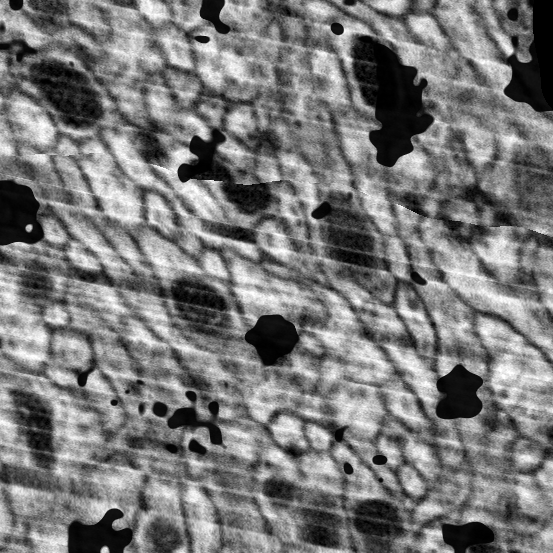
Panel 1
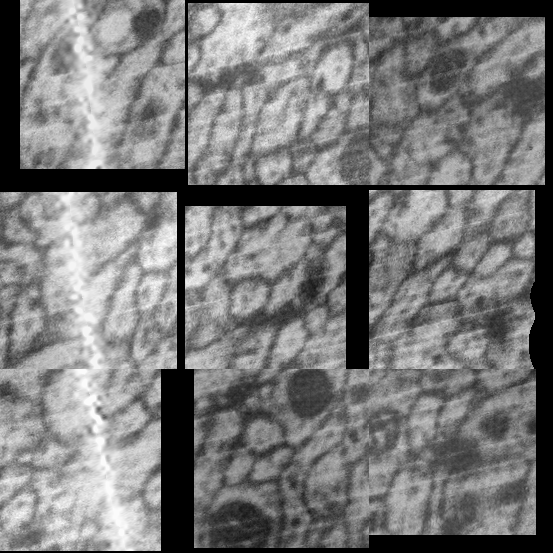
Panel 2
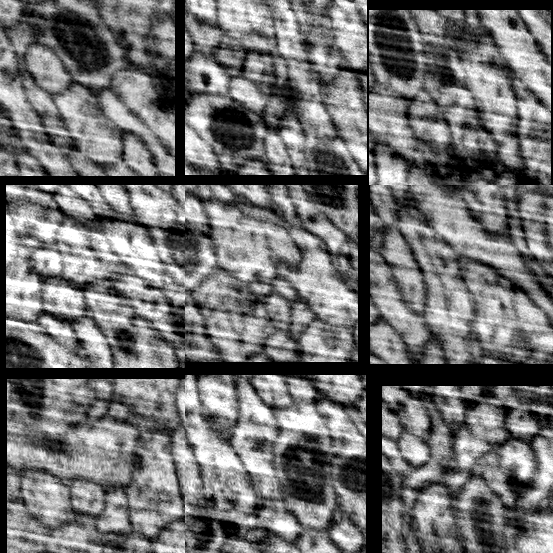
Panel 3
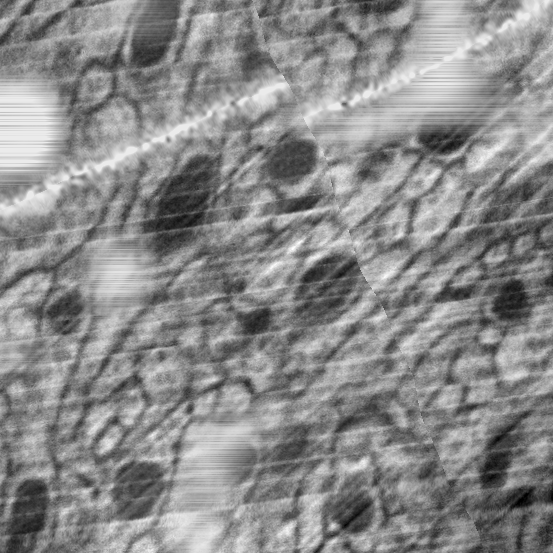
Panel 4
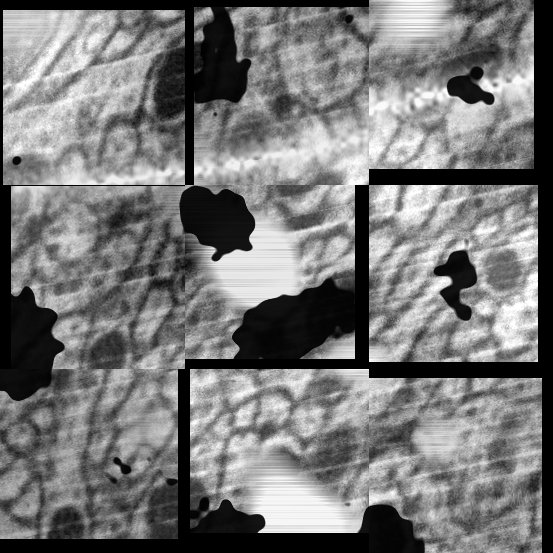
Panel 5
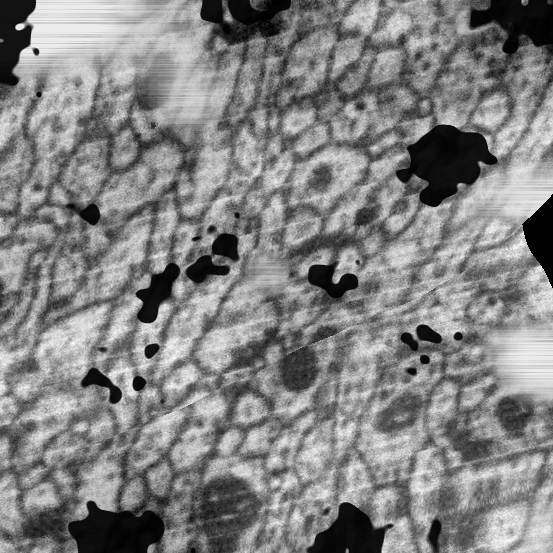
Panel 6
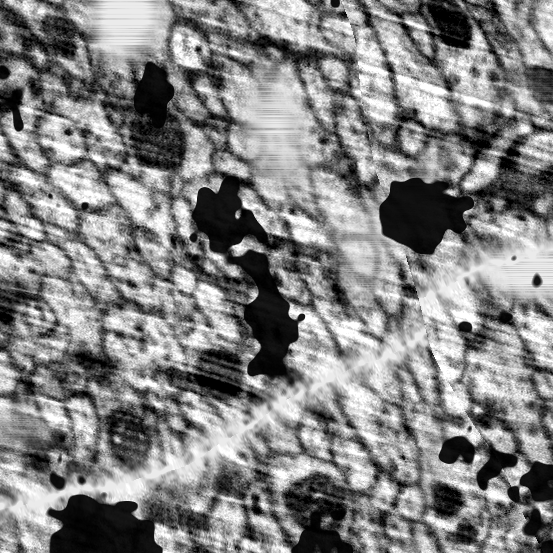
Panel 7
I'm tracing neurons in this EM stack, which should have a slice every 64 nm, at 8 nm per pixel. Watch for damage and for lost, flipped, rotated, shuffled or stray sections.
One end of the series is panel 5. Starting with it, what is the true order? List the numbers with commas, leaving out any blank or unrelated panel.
5, 4, 1, 3, 6, 2, 7

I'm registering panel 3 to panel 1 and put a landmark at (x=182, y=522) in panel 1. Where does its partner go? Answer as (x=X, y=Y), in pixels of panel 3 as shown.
(x=175, y=481)

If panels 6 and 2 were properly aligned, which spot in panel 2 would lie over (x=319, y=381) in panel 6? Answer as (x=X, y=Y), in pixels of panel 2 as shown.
(x=328, y=407)

